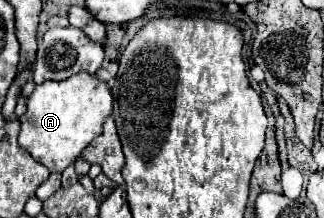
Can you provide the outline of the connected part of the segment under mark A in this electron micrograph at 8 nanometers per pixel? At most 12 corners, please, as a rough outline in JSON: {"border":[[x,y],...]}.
{"border":[[89,73],[37,85],[19,145],[49,171],[73,165],[113,109]]}

